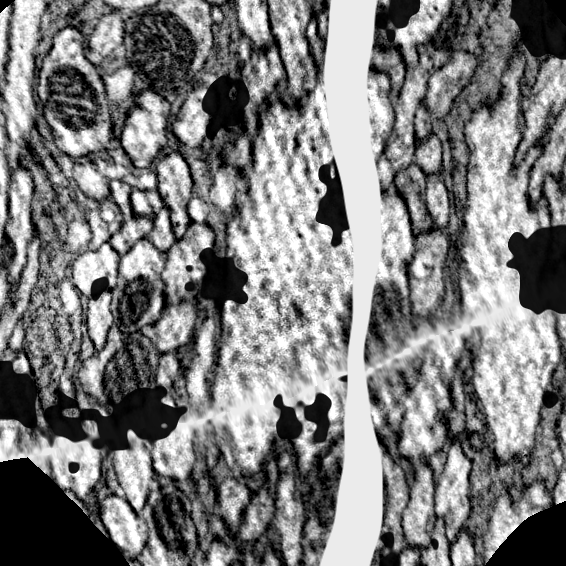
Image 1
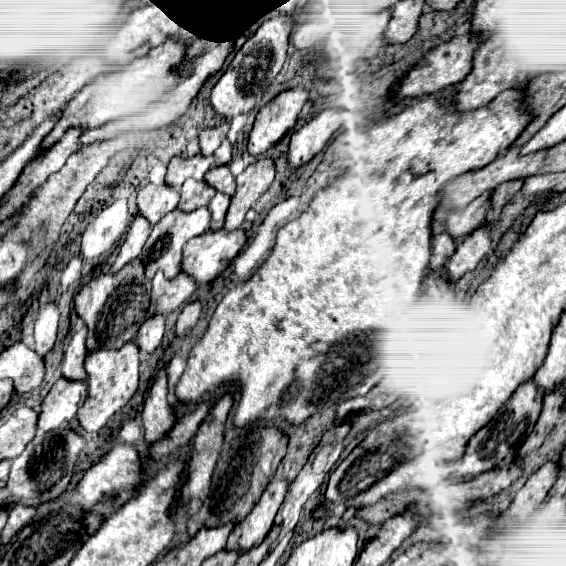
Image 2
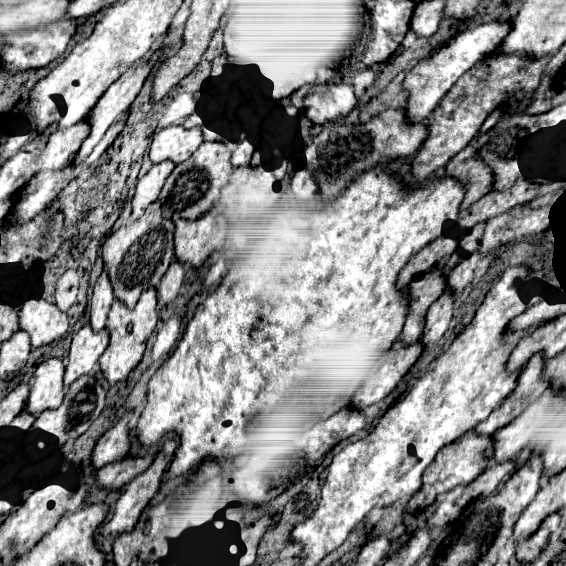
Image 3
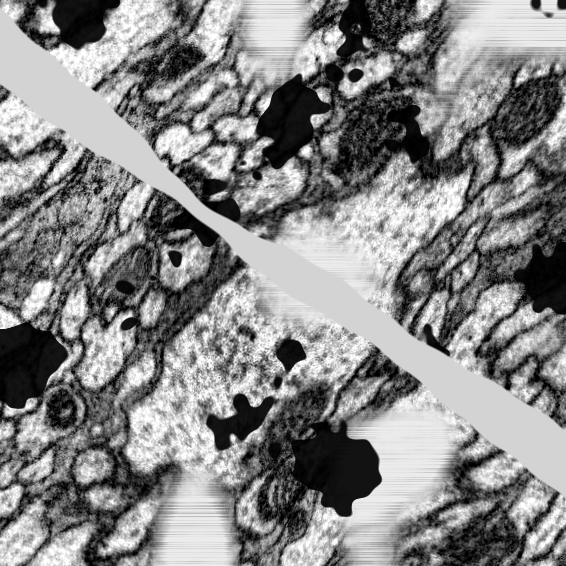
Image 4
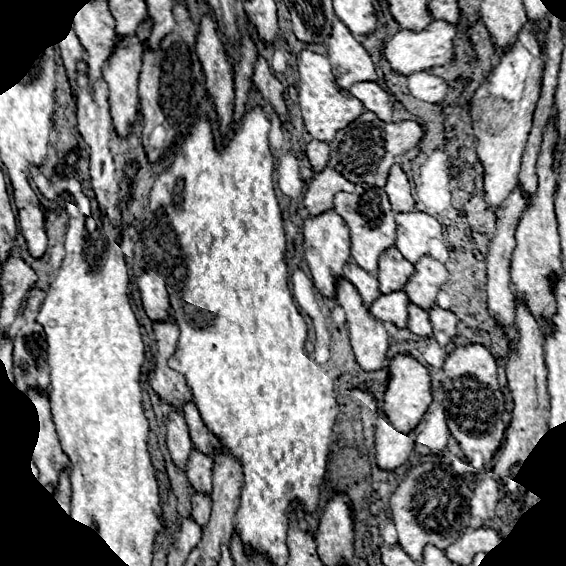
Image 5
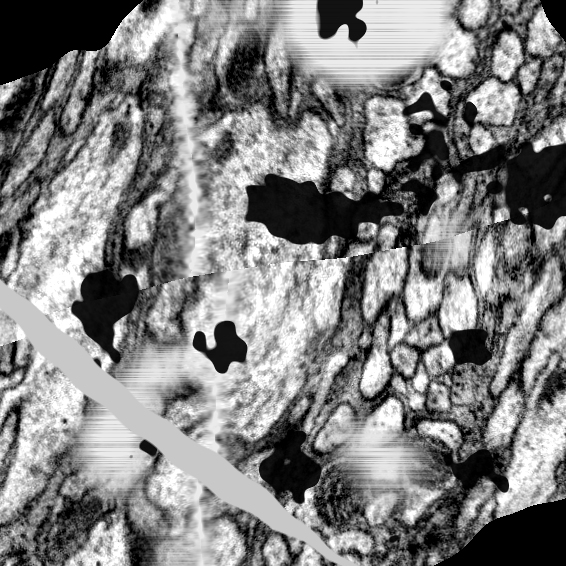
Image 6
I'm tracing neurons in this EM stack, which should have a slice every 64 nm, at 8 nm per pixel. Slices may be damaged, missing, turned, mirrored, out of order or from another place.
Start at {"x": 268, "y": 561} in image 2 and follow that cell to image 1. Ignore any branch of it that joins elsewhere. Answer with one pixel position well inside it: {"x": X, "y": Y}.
{"x": 462, "y": 553}

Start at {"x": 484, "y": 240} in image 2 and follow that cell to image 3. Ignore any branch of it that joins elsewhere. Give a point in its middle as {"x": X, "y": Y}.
{"x": 438, "y": 318}

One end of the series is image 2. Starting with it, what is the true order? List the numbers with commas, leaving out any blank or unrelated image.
2, 5, 6, 1, 3, 4

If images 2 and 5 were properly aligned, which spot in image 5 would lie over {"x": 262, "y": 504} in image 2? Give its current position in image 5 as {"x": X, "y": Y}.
{"x": 131, "y": 105}

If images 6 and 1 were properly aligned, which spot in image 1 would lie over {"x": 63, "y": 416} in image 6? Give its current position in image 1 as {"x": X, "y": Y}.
{"x": 486, "y": 134}

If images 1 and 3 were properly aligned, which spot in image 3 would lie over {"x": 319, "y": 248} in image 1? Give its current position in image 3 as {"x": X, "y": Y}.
{"x": 344, "y": 306}

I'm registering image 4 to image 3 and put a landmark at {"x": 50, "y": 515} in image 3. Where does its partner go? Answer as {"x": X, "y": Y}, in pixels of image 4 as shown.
{"x": 49, "y": 524}

